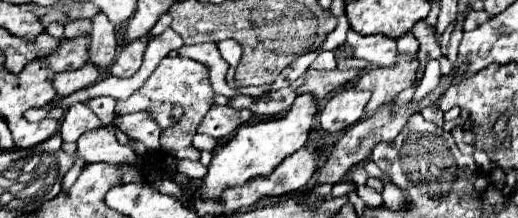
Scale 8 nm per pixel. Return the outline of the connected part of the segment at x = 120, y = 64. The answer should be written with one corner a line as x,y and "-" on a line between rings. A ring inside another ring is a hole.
142,36
132,40
130,44
122,46
122,50
116,54
116,60
112,62
112,66
108,68
110,76
118,76
118,78
130,78
138,72
138,68
142,66
142,56
146,50
150,36

